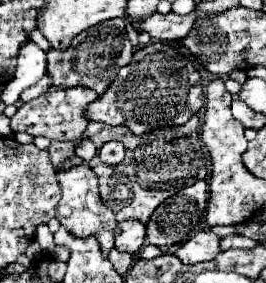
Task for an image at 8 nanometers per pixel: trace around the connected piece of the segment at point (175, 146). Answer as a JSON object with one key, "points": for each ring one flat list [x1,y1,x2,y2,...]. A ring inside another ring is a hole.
{"points":[[193,115,183,127,169,129,155,129,145,135,135,135,129,127,107,127,103,123,91,123,87,125,83,137,91,139,97,147,101,147,105,141,123,141,125,145,125,159,123,163,109,167,99,161,99,157,91,159,91,169,99,177,99,193,103,203,117,215,117,221,137,219,141,223,147,223,153,211,171,195,179,193,183,187,193,185,199,179,205,179,209,175,209,155,201,149,201,137,199,137,199,117]]}

